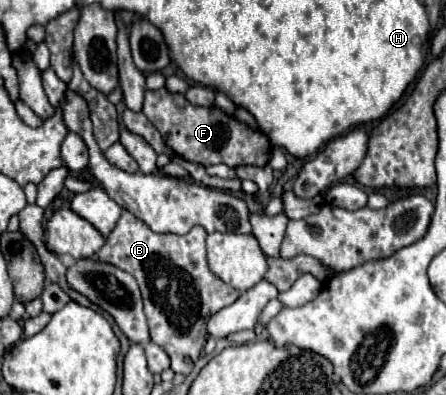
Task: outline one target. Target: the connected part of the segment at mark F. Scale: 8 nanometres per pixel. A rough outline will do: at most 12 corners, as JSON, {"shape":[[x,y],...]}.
{"shape":[[165,88],[143,114],[201,166],[265,166],[271,142],[215,106]]}

